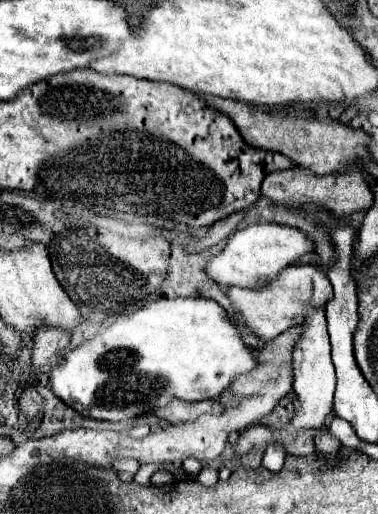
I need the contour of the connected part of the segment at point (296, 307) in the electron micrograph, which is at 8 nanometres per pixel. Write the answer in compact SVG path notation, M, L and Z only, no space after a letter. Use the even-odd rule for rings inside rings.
M290 265L286 267L272 283L260 289L242 289L242 287L226 287L224 289L236 311L242 313L244 323L256 333L260 339L276 339L282 331L302 325L306 307L324 307L332 299L332 285L326 277L326 271L318 265Z

